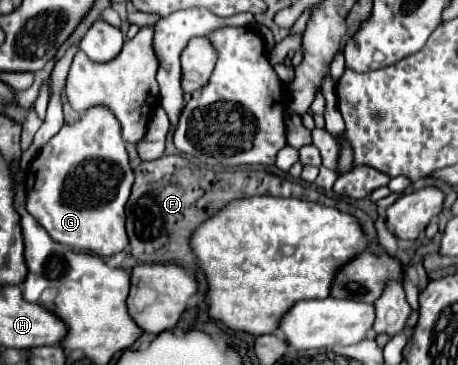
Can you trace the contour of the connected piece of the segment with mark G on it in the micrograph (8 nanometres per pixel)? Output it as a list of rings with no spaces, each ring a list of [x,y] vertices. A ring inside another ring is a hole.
[[[93,106],[81,120],[63,126],[27,170],[27,212],[47,234],[73,250],[109,258],[129,244],[125,232],[125,204],[133,186],[133,170],[121,138],[121,124],[107,106]]]

